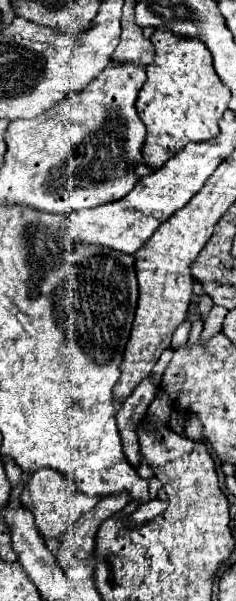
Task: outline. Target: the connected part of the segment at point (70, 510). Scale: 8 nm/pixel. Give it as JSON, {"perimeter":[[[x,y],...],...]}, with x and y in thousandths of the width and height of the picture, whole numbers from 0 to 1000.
{"perimeter":[[[157,782],[131,799],[114,802],[97,822],[89,822],[89,835],[97,839],[140,839],[140,859],[148,859],[148,869],[157,869],[157,879],[174,882],[174,889],[199,895],[199,892],[225,892],[225,895],[267,895],[275,885],[292,882],[292,875],[309,869],[326,869],[360,852],[377,852],[411,835],[419,829],[411,825],[369,825],[352,819],[326,815],[318,802],[242,785],[242,782]]]}

